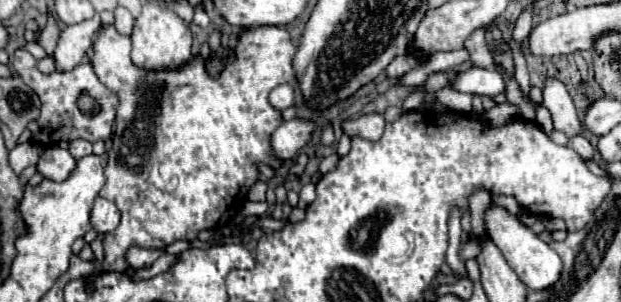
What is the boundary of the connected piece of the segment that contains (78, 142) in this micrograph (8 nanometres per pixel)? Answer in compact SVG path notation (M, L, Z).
M75 139L69 143L69 153L75 157L75 159L81 159L85 155L91 153L91 143L85 141L85 139Z

